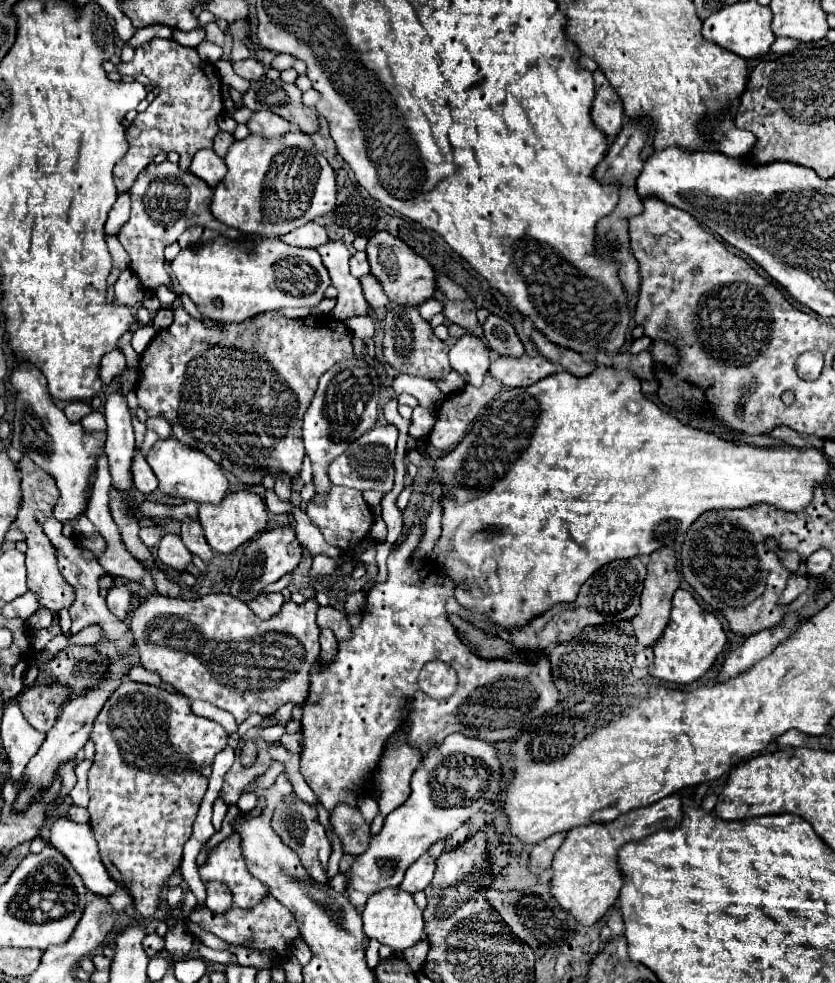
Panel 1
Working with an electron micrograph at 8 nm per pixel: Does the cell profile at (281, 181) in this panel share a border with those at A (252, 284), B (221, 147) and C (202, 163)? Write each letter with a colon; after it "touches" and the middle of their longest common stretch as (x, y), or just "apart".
A: touches (268, 237)
B: touches (228, 149)
C: touches (225, 174)

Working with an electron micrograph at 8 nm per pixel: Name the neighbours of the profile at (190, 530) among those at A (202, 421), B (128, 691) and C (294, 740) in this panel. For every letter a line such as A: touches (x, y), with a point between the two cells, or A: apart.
A: apart
B: apart
C: apart

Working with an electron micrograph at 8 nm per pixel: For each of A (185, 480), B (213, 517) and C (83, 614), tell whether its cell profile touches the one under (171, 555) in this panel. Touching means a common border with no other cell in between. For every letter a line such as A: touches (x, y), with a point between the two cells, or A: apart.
A: apart
B: apart
C: apart

